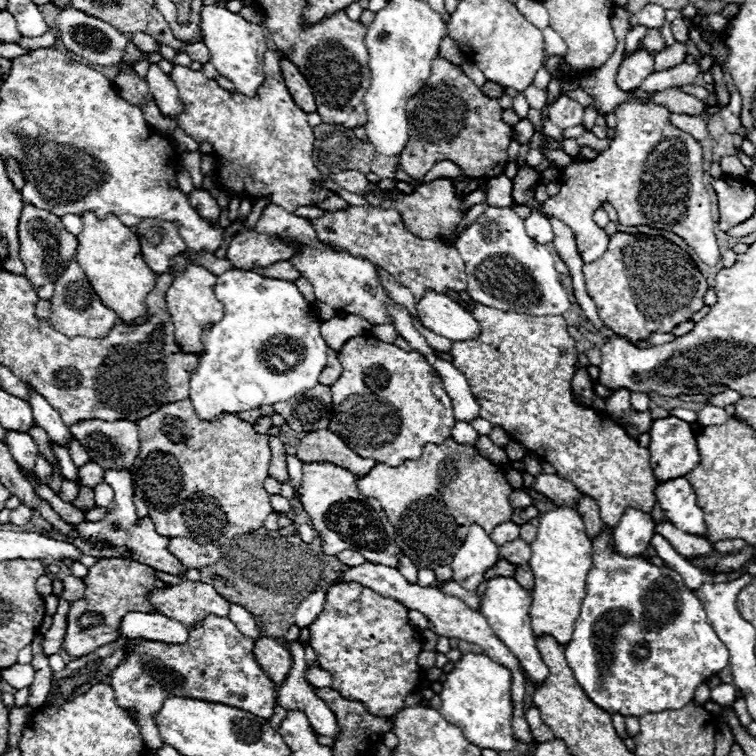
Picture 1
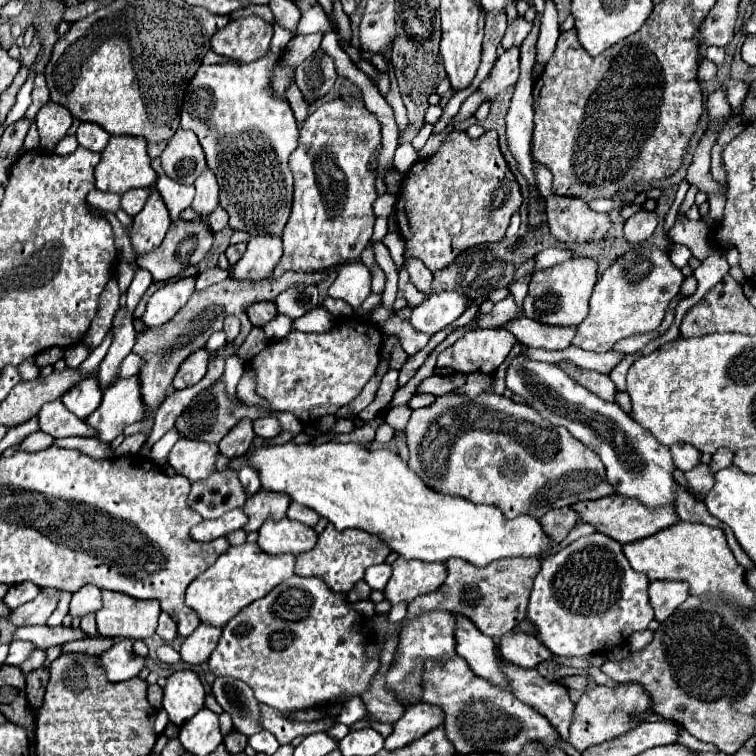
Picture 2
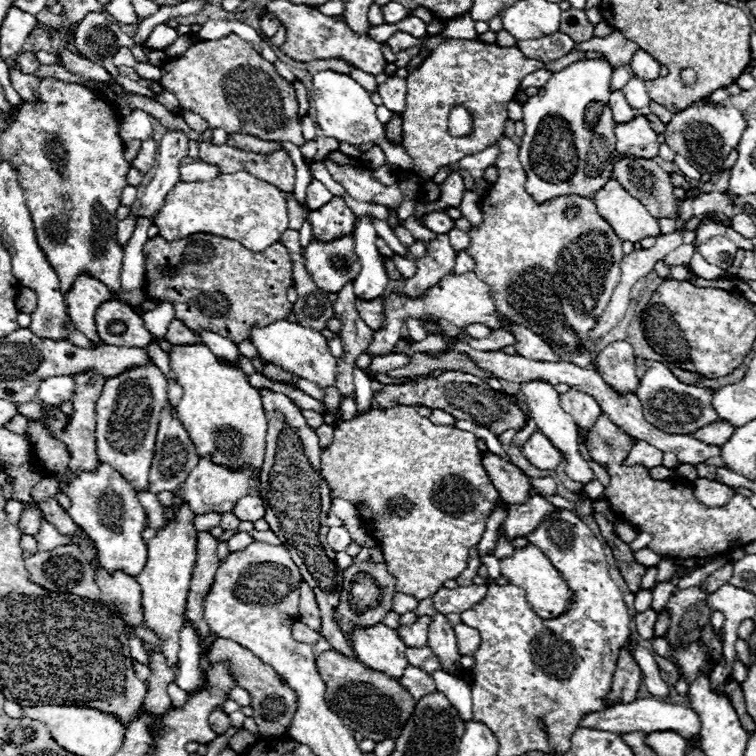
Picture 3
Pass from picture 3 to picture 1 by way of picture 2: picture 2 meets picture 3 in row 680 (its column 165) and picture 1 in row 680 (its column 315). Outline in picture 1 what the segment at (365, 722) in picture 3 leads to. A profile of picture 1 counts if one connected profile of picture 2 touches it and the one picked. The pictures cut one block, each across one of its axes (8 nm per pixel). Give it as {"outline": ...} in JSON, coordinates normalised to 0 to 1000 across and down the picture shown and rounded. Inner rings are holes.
{"outline":[[[362,844],[339,847],[339,873],[344,873],[344,881],[349,889],[354,889],[354,894],[360,894],[360,902],[365,905],[373,905],[386,884],[384,860]]]}

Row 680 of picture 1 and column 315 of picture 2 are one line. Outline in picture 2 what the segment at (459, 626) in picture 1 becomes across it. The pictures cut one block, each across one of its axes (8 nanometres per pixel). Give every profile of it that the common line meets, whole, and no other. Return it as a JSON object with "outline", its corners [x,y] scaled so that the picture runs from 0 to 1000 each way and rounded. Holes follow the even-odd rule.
{"outline":[[[386,664],[384,667],[384,672],[381,672],[381,680],[378,680],[384,688],[394,688],[394,690],[399,690],[399,693],[405,693],[405,696],[410,696],[410,698],[415,698],[418,696],[418,690],[423,688],[423,683],[413,675],[413,672],[405,672],[405,669],[399,669],[399,667],[392,667],[392,664]]]}

